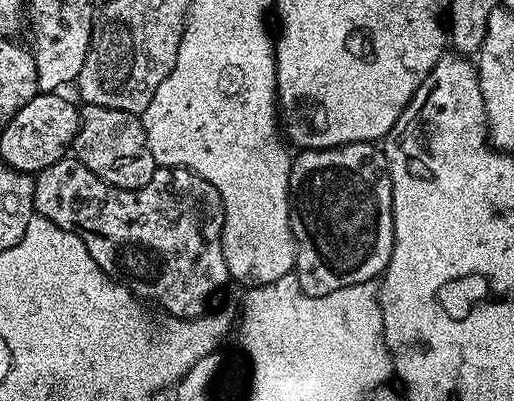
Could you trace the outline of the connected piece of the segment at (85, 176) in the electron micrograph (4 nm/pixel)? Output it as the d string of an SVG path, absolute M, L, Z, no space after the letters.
M65 156L35 175L32 208L39 217L78 235L99 268L112 278L123 280L141 299L157 302L165 315L185 319L203 315L209 309L208 301L224 285L229 285L226 256L222 256L222 196L218 196L214 184L202 180L192 170L161 166L150 176L150 184L142 184L137 190L123 190L94 176L76 157Z

